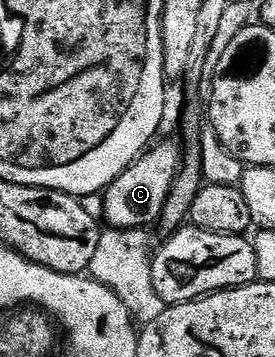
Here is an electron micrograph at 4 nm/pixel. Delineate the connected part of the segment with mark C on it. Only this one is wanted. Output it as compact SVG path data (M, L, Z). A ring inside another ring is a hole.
M177 140L159 141L147 149L120 177L106 187L104 197L103 221L111 229L136 230L157 223L161 217L168 192L171 191L174 179L181 170L184 150Z

